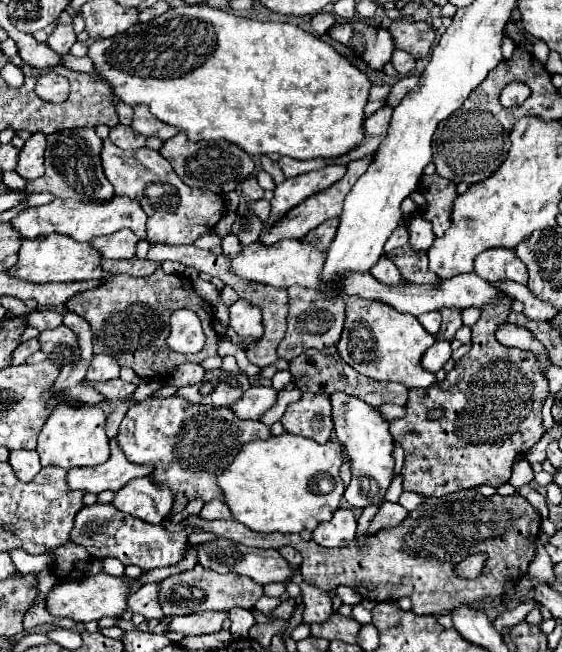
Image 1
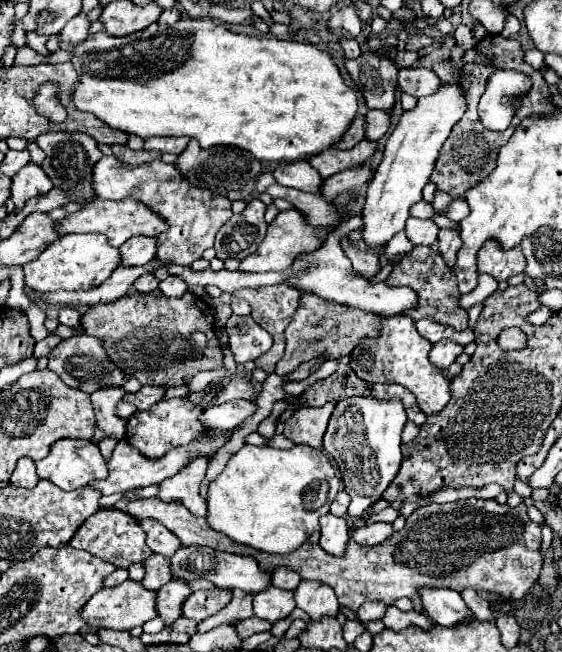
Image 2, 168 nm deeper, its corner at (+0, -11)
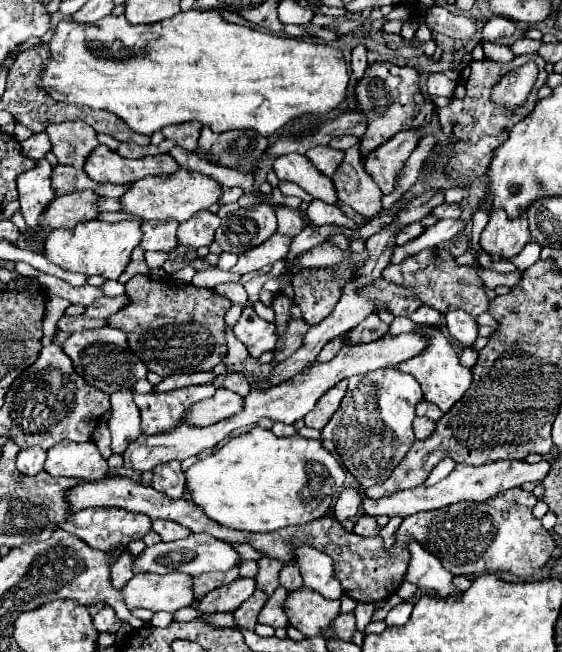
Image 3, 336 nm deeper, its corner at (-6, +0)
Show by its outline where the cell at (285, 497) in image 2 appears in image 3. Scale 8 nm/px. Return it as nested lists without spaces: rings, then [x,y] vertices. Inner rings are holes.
[[[253,428],[247,434],[231,438],[213,456],[195,462],[187,470],[187,486],[191,490],[193,502],[201,506],[211,520],[227,528],[247,532],[275,532],[287,526],[301,526],[325,516],[331,506],[333,494],[343,486],[343,482],[345,470],[321,440],[309,440],[299,434],[291,438],[279,438],[271,430],[263,428]]]

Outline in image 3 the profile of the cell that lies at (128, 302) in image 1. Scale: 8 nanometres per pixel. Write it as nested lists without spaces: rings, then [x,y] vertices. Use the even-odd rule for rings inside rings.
[[[133,276],[125,284],[129,304],[107,318],[107,326],[121,328],[127,334],[129,348],[143,364],[159,374],[173,372],[209,372],[227,354],[223,336],[223,316],[231,302],[213,290],[193,284],[157,282],[149,276]]]

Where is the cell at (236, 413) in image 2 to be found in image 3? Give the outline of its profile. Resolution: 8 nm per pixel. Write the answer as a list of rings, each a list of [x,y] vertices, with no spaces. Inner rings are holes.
[[[219,388],[215,392],[213,398],[201,400],[199,404],[195,404],[195,408],[191,408],[191,412],[187,412],[187,424],[195,424],[195,426],[209,426],[213,422],[219,422],[221,418],[229,418],[239,414],[243,408],[243,398],[231,390]]]

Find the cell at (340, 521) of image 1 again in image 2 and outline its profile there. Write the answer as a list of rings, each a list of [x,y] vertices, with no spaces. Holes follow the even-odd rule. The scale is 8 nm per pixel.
[[[333,513],[321,517],[321,541],[319,545],[333,553],[333,555],[343,555],[345,547],[349,541],[349,527],[343,517],[335,517]]]

